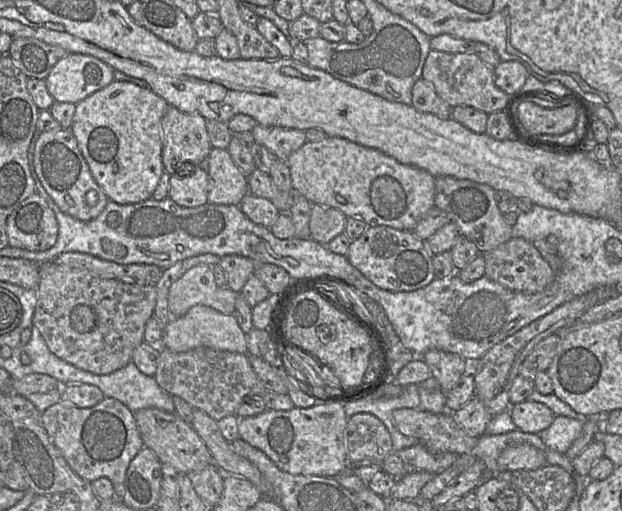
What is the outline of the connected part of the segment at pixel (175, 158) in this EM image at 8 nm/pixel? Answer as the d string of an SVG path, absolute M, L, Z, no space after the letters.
M169 106L162 119L162 160L167 173L176 173L176 167L183 161L202 166L207 171L206 159L212 149L207 132L207 119L199 114L188 114Z

